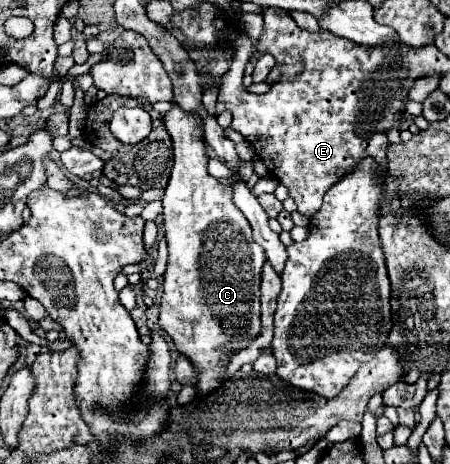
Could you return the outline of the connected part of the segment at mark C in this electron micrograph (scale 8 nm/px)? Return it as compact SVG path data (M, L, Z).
M173 103L171 111L163 113L161 117L173 141L175 163L163 197L163 225L169 247L169 263L163 275L165 283L159 305L159 327L173 339L175 349L195 365L199 373L195 381L195 391L197 397L203 397L211 395L225 381L225 369L233 357L231 353L249 347L249 343L261 331L259 277L267 257L263 247L253 241L249 221L235 207L231 187L219 183L207 173L209 153L203 137L201 115L195 111L183 111L177 103Z

